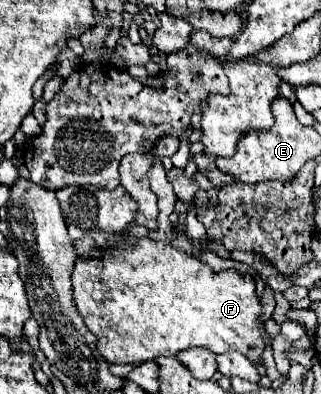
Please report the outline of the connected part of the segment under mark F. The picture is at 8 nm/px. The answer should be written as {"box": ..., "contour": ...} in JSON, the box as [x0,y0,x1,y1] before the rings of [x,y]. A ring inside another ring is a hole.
{"box":[72,235,268,363],"contour":[[[116,235],[114,245],[100,247],[102,257],[80,257],[72,271],[72,291],[78,313],[96,335],[98,351],[108,363],[142,363],[160,355],[176,355],[190,347],[206,347],[212,353],[240,351],[252,363],[262,363],[260,353],[268,335],[258,321],[262,311],[254,291],[254,279],[236,269],[212,271],[200,259],[150,237]]]}

